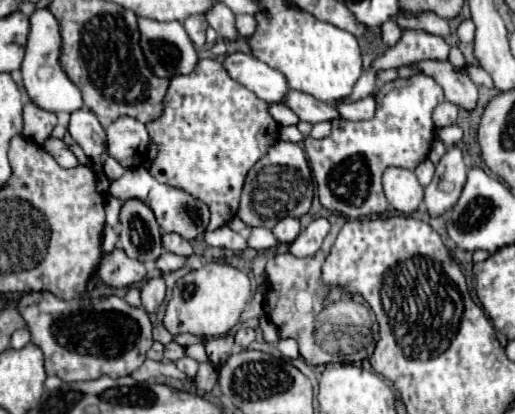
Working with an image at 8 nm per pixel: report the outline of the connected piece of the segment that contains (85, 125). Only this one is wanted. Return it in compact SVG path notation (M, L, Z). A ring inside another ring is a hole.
M88 108L72 112L68 130L70 130L70 136L84 150L84 154L92 162L102 164L102 152L106 150L106 132L100 126L96 114L92 114L92 110Z

